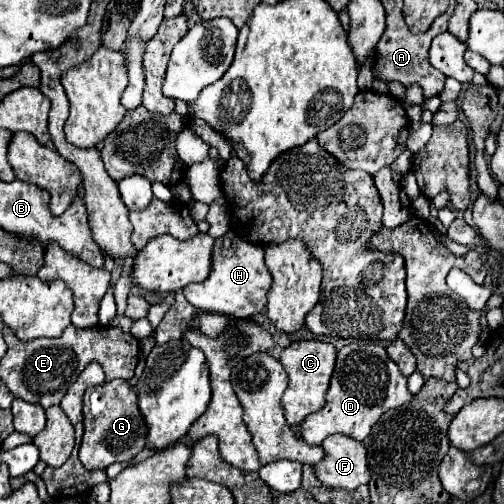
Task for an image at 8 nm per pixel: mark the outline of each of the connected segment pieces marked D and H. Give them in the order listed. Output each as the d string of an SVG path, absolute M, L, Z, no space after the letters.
M350 342L336 356L336 368L332 372L330 388L326 392L326 404L322 410L310 414L300 424L300 436L308 444L322 444L332 434L344 434L354 440L364 440L378 418L390 410L412 400L406 388L406 378L400 376L396 364L388 358L386 348L378 342Z
M226 232L222 238L214 240L212 248L212 272L200 284L184 286L186 300L204 312L236 312L240 318L252 318L262 312L268 298L268 288L272 286L272 276L264 264L262 246L254 246L234 232Z

